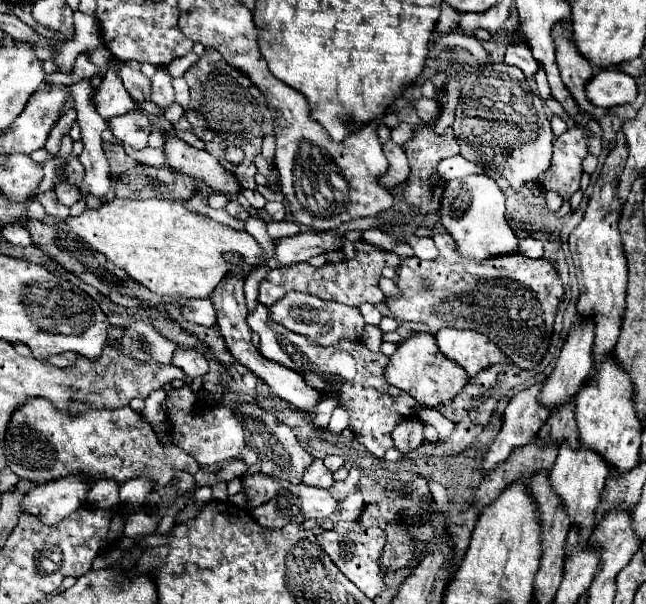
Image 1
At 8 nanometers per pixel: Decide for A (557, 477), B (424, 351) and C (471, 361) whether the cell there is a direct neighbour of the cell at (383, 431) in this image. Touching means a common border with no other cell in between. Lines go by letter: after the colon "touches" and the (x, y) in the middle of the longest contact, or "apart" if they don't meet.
A: apart
B: touches (397, 387)
C: apart

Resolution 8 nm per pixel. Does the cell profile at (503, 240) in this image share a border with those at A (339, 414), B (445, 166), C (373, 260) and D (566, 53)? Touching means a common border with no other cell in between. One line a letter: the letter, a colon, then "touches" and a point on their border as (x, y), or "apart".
A: apart
B: touches (464, 176)
C: apart
D: apart

